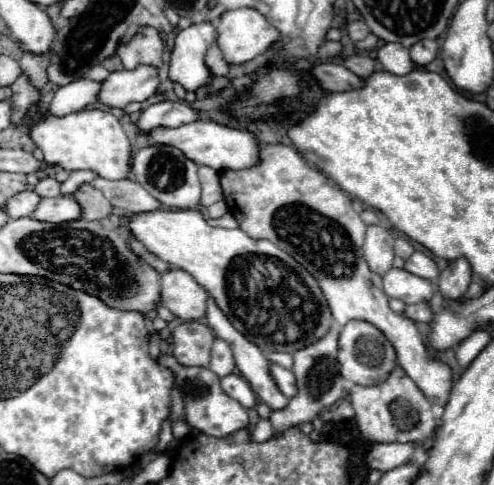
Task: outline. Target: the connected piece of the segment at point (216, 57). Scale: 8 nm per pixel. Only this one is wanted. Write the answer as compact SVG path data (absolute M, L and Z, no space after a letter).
M212 45L208 49L208 53L206 53L206 65L208 65L208 69L210 69L212 75L226 75L228 73L228 65L226 65L226 61L222 61L218 45Z

